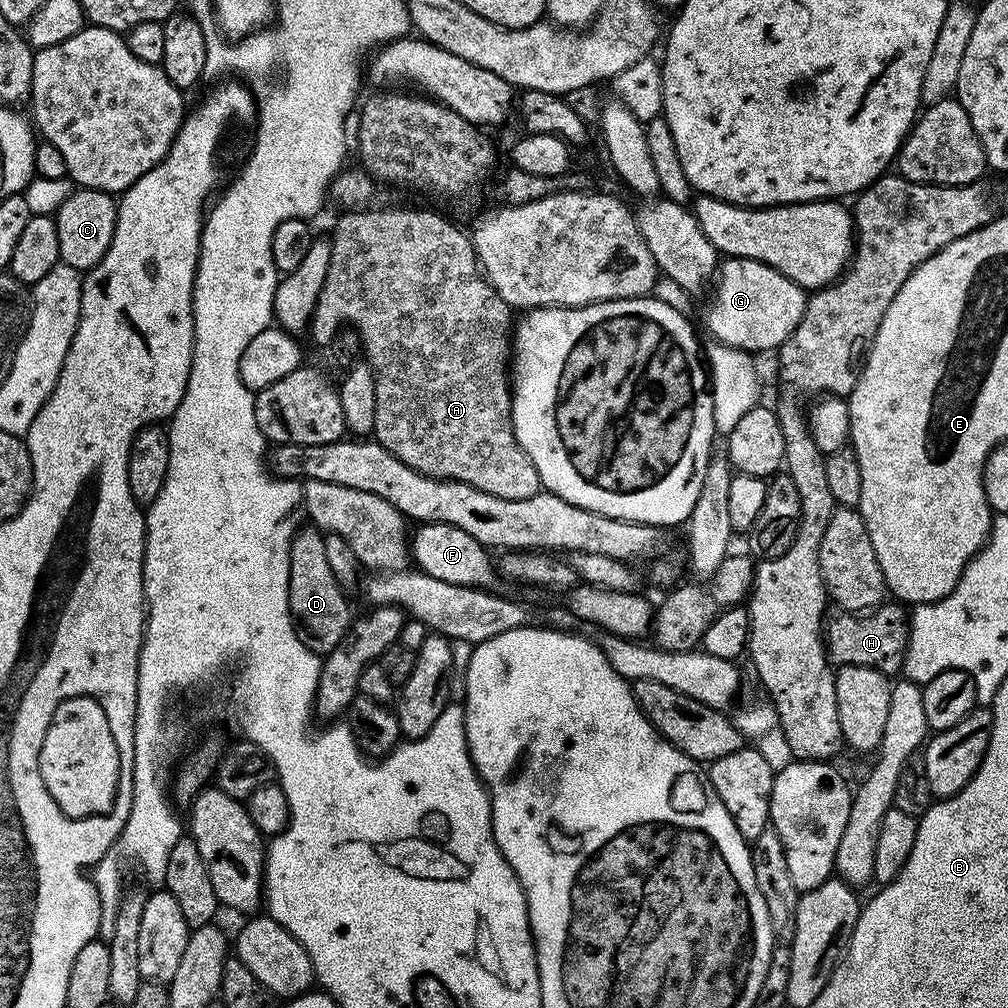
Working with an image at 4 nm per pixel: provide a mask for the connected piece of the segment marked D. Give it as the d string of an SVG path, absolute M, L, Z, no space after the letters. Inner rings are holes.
M301 527L292 537L290 546L290 582L288 583L288 608L292 611L292 623L296 625L298 638L317 654L335 650L338 642L348 633L350 615L345 590L326 562L324 537L315 527Z

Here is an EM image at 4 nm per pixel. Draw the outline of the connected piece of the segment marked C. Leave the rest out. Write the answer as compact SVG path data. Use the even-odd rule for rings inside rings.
M77 187L72 191L70 198L66 198L66 202L62 202L62 206L54 214L58 226L60 263L74 266L84 274L104 260L106 250L114 238L116 206L117 201L109 193L100 192L96 188Z

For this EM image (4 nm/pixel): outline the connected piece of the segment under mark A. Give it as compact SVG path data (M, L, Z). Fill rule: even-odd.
M368 206L363 210L348 210L336 224L336 236L331 237L332 253L330 254L330 270L326 274L326 282L322 286L322 294L314 306L314 314L310 325L310 333L322 346L328 346L337 331L350 326L359 334L362 352L366 363L372 369L374 386L377 392L377 410L374 414L373 433L377 444L381 444L398 462L406 462L414 470L436 480L457 480L463 484L474 486L486 494L494 494L498 498L530 498L542 490L540 475L534 462L522 450L516 441L512 429L512 397L510 387L510 341L514 336L514 309L494 291L490 282L485 280L480 264L476 260L476 251L472 245L472 237L456 224L451 224L444 216L436 212L415 212L412 208L376 208Z

